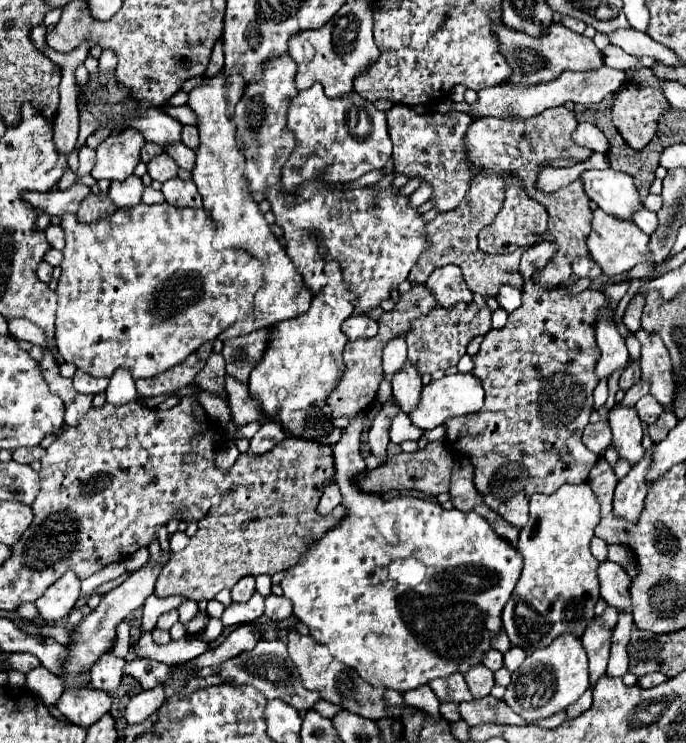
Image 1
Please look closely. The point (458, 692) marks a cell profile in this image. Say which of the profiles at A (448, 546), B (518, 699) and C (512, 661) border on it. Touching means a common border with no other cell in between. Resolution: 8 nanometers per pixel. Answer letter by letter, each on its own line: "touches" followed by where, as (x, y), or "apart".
A: touches (446, 678)
B: apart
C: apart

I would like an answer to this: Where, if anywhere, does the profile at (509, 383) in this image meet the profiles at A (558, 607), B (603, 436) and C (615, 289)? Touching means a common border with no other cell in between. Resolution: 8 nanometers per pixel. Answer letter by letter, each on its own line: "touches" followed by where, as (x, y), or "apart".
A: touches (547, 494)
B: touches (584, 443)
C: touches (607, 297)

